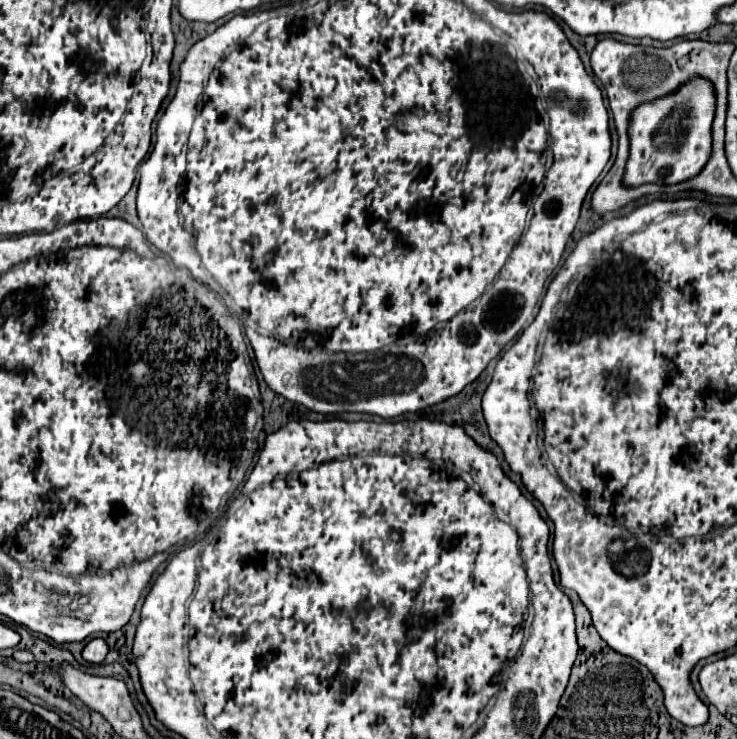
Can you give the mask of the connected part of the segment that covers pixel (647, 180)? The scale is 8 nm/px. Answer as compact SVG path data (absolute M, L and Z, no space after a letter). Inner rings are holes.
M690 78L686 84L676 90L676 94L668 94L664 98L656 98L656 102L644 102L632 110L628 138L630 138L630 156L624 170L626 186L642 186L642 184L680 184L688 178L694 178L708 162L708 154L712 154L712 118L716 114L716 90L708 82L708 78Z

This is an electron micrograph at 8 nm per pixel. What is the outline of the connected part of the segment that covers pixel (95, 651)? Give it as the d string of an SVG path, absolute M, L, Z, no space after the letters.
M92 638L82 650L82 658L92 664L100 664L106 658L106 654L108 654L108 644L102 638Z

